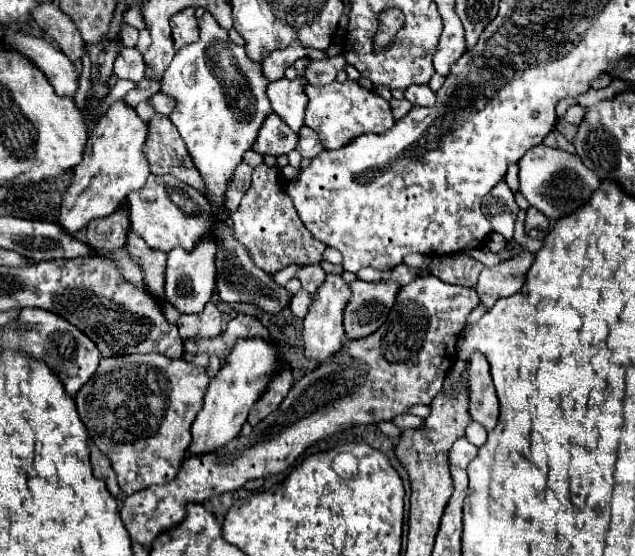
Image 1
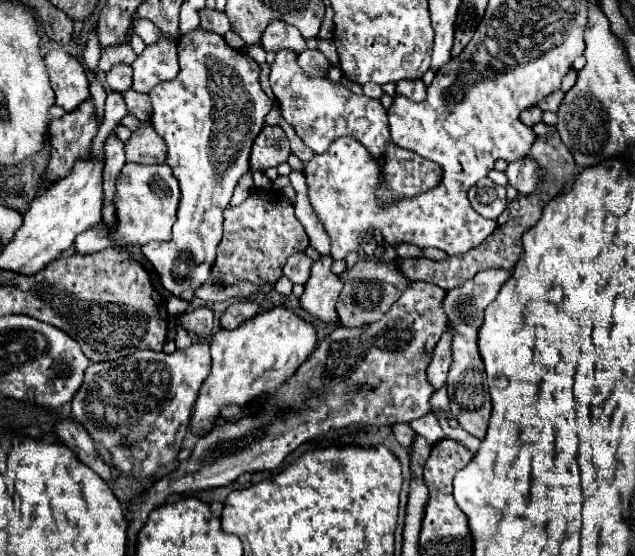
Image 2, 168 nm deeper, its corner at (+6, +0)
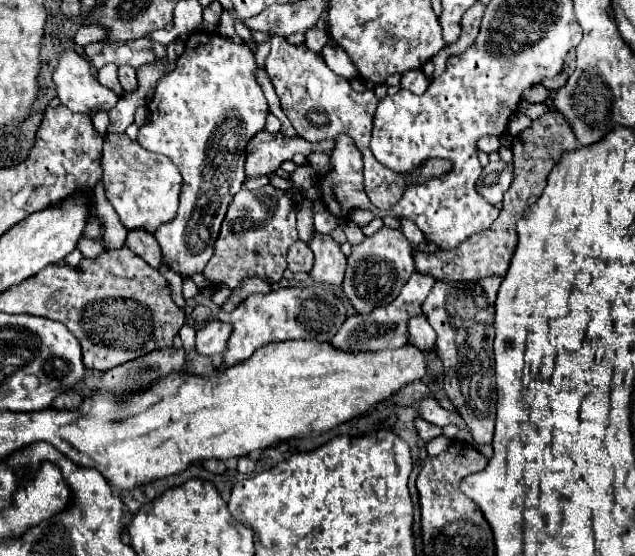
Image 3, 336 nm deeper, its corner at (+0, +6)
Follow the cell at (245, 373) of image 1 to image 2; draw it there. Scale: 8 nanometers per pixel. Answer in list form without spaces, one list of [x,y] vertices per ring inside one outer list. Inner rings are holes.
[[[282,306],[264,310],[234,330],[220,328],[210,342],[212,370],[204,380],[196,400],[196,410],[190,422],[192,434],[202,436],[210,432],[216,418],[220,416],[222,406],[246,406],[246,402],[262,394],[272,394],[276,388],[286,384],[288,378],[300,368],[300,364],[314,352],[316,342],[316,326]]]

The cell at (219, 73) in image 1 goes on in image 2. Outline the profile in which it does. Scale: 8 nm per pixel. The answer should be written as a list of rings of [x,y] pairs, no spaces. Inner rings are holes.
[[[202,28],[192,34],[184,34],[178,40],[178,62],[180,72],[174,80],[158,84],[150,92],[152,116],[150,124],[156,134],[166,144],[166,164],[172,168],[174,176],[180,182],[180,204],[178,220],[174,224],[174,236],[168,242],[148,242],[142,246],[144,256],[150,260],[154,272],[158,274],[160,284],[184,300],[192,300],[194,292],[210,276],[210,268],[216,260],[216,246],[222,240],[222,212],[228,208],[232,192],[242,174],[248,172],[248,158],[254,138],[264,126],[264,116],[272,110],[270,98],[262,92],[258,82],[258,64],[230,48],[222,36],[204,32]]]

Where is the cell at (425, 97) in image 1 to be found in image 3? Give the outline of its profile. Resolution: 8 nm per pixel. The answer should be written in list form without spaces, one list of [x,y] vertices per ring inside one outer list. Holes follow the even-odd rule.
[[[408,70],[406,74],[402,74],[402,88],[414,92],[414,94],[424,94],[428,88],[430,80],[424,76],[422,70]]]

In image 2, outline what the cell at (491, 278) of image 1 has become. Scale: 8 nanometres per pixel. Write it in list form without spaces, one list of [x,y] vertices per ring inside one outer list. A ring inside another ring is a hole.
[[[484,270],[478,272],[472,280],[464,282],[464,286],[458,286],[454,290],[448,290],[442,308],[448,316],[448,332],[452,334],[452,366],[448,372],[448,398],[450,398],[450,412],[458,420],[460,428],[476,436],[478,440],[484,440],[486,428],[488,428],[488,418],[490,418],[490,394],[488,394],[488,384],[486,384],[486,372],[484,364],[478,352],[478,330],[484,320],[484,310],[494,298],[498,296],[502,284],[510,278],[510,272],[504,270]]]

